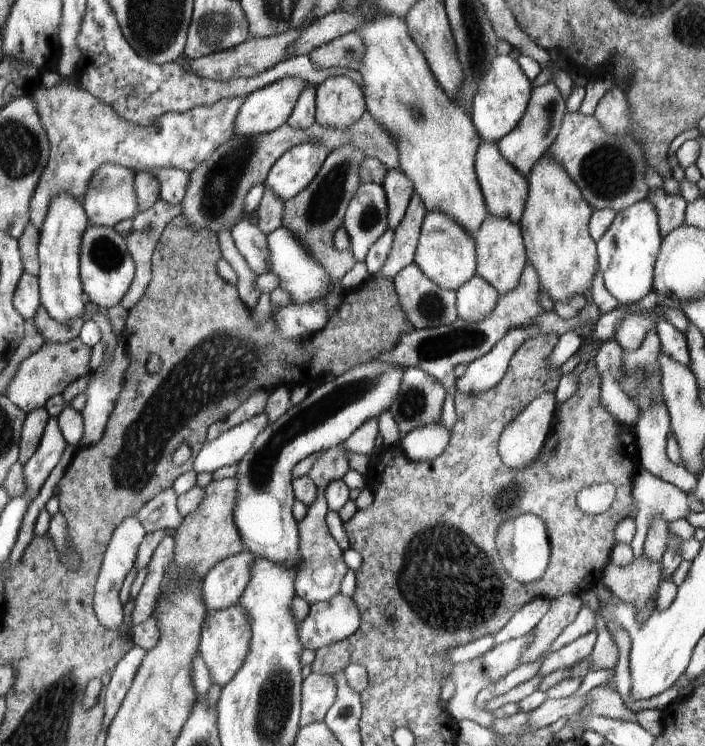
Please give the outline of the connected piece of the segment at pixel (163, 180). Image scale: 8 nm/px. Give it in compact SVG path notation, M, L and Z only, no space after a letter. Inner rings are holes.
M174 167L142 170L156 176L158 182L158 200L162 199L171 205L179 205L185 197L189 184L189 174Z

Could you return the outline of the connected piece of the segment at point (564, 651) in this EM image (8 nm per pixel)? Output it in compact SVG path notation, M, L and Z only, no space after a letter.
M593 630L588 634L584 634L584 636L580 636L580 638L576 638L570 644L562 646L560 650L551 652L542 662L536 676L543 679L552 672L556 672L556 670L564 670L565 667L574 666L576 662L591 654L597 641L596 630Z

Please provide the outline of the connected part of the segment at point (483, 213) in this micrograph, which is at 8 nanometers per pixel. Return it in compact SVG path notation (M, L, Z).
M374 14L368 24L364 22L355 32L362 36L362 42L366 46L358 72L364 80L363 95L367 111L380 126L388 130L388 134L396 142L402 172L424 202L427 212L444 212L448 218L452 218L452 222L458 222L472 238L476 238L489 212L475 170L476 153L482 139L478 136L471 116L463 109L456 108L444 94L420 48L410 38L405 20L398 18L396 14Z

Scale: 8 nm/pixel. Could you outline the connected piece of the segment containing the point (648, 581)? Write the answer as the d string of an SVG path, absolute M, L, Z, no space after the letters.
M640 555L625 567L608 563L604 567L602 582L614 594L626 604L634 606L637 616L646 611L646 606L653 601L656 608L656 590L662 576L660 561L652 562L646 556Z

